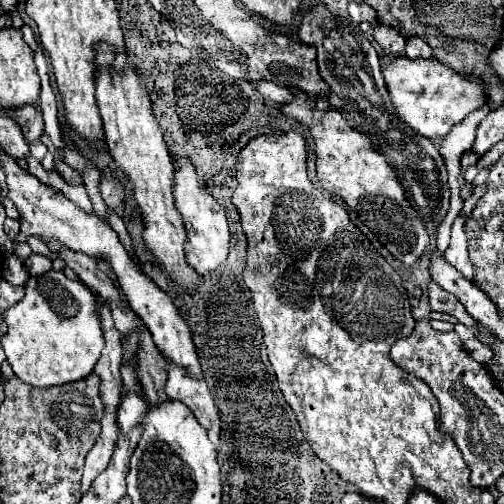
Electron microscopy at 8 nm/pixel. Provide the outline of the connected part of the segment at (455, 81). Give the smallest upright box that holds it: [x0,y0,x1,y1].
[382,56,488,138]

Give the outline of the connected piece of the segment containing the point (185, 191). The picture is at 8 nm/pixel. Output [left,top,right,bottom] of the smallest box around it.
[174,156,230,274]

